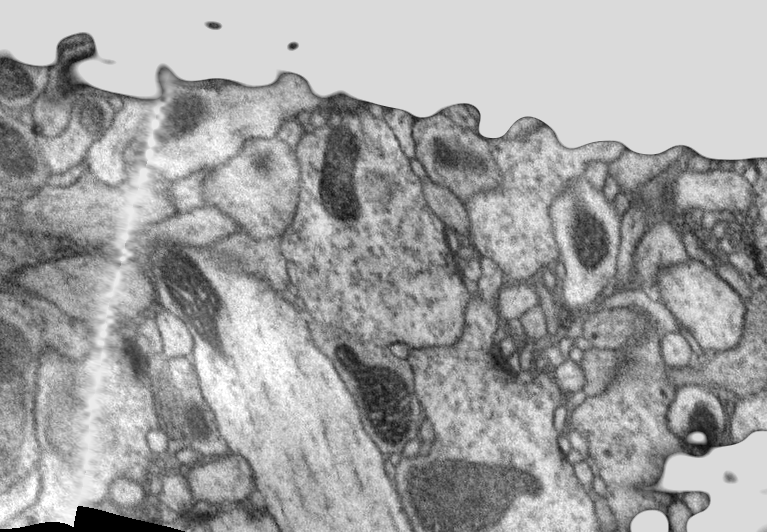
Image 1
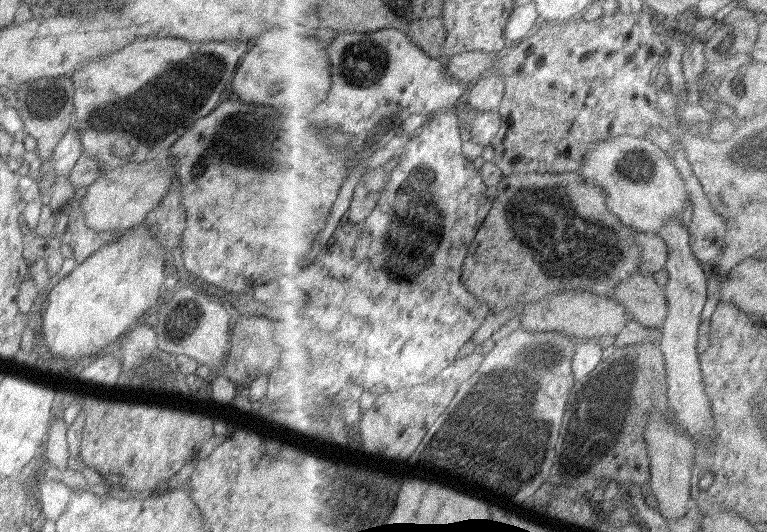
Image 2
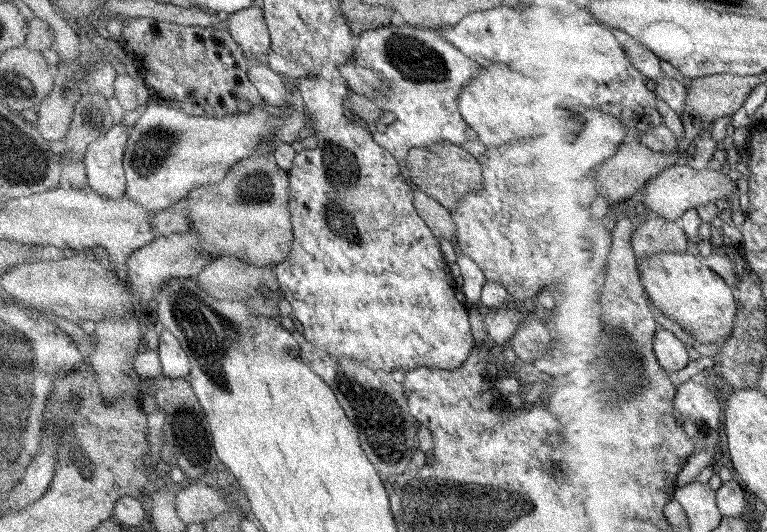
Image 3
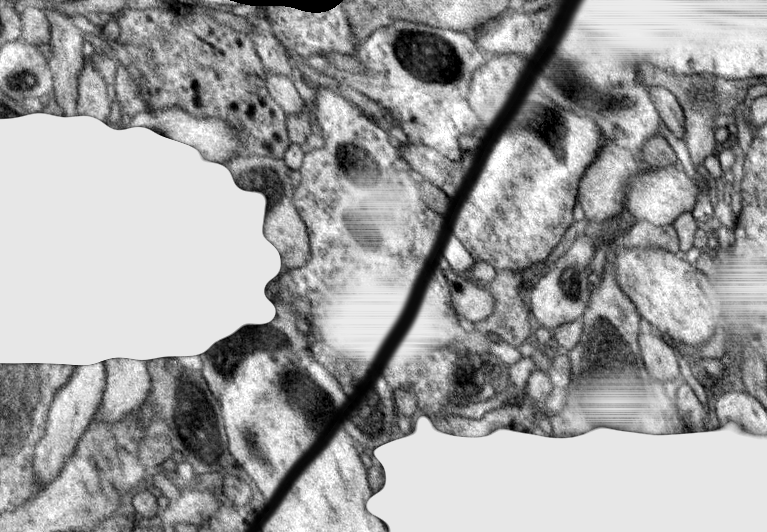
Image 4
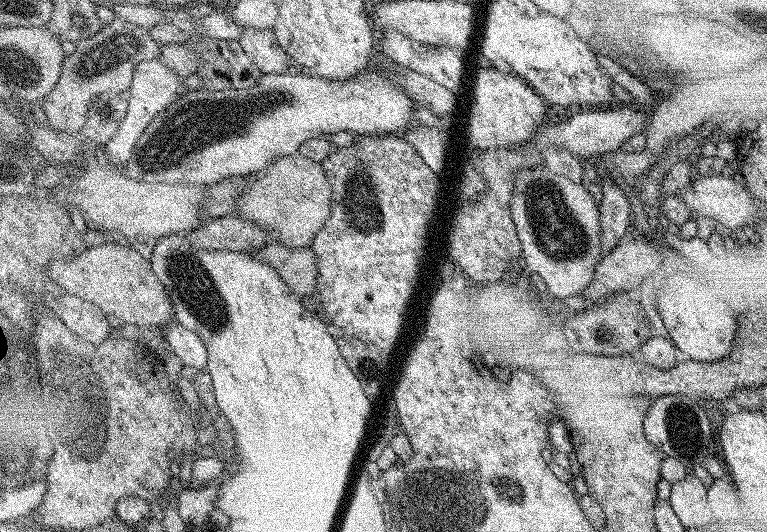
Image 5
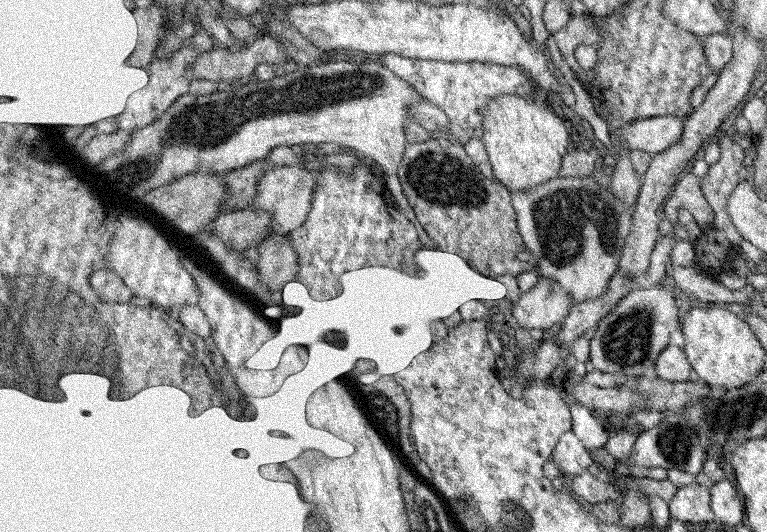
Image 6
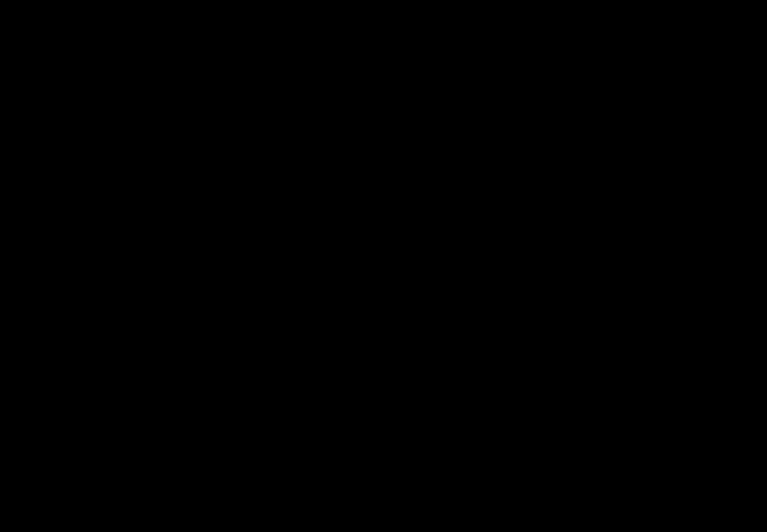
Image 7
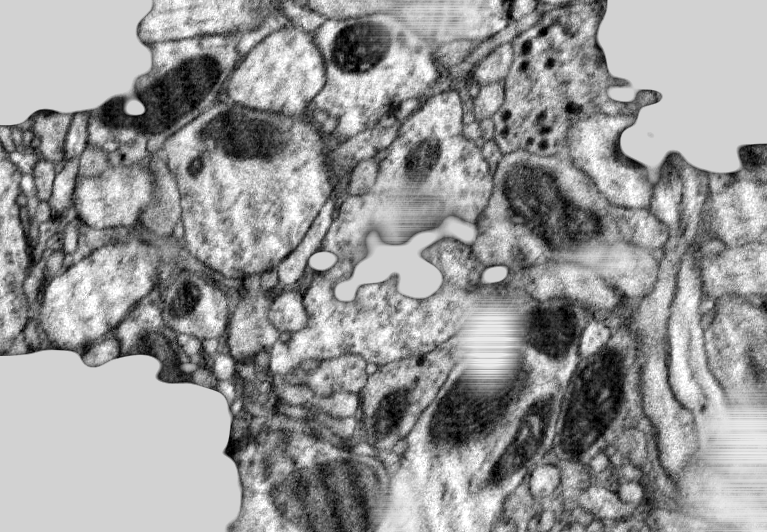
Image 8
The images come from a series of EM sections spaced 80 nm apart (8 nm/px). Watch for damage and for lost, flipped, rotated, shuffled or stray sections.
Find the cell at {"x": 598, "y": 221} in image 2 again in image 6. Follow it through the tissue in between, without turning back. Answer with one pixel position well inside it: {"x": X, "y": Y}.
{"x": 289, "y": 191}

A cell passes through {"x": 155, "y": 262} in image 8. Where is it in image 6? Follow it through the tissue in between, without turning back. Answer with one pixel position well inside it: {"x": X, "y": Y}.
{"x": 724, "y": 349}

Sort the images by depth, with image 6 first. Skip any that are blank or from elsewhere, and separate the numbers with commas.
6, 5, 1, 3, 4, 8, 2

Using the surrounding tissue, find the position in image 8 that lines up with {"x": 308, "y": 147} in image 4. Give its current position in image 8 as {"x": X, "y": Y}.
{"x": 473, "y": 138}

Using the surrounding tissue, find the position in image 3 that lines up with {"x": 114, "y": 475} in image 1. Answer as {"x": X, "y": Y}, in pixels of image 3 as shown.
{"x": 114, "y": 497}

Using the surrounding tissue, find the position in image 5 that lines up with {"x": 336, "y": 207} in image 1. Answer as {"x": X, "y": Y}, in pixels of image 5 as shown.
{"x": 363, "y": 225}

